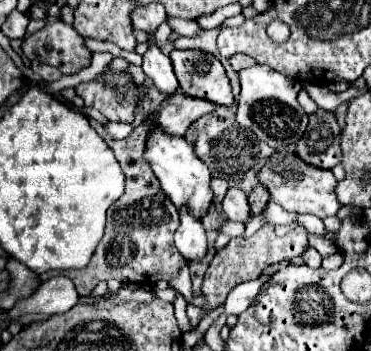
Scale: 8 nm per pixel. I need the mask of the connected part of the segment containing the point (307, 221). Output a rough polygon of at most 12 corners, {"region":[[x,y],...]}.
{"region":[[297,216],[295,222],[307,230],[307,234],[327,236],[321,220],[315,216]]}

